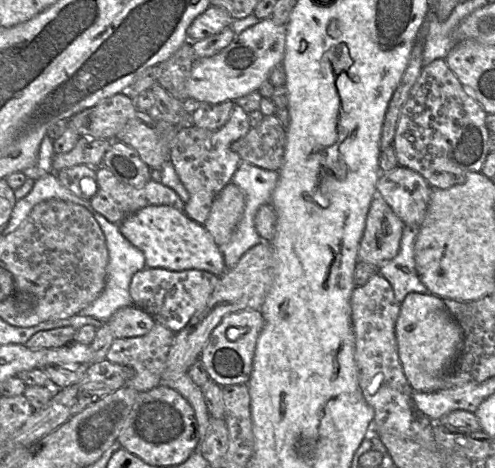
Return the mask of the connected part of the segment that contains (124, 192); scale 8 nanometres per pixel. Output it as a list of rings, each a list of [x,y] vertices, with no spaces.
[[[104,166],[96,168],[96,181],[98,189],[89,200],[90,204],[112,223],[119,224],[128,216],[149,205],[171,205],[183,209],[185,204],[174,190],[163,185],[160,181],[151,179],[142,187],[134,187],[121,182]]]

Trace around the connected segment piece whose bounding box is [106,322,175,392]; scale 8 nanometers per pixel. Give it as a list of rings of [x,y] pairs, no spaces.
[[[156,322],[153,328],[143,336],[114,338],[106,359],[115,364],[131,366],[135,374],[127,380],[127,386],[138,392],[148,391],[161,383],[161,375],[165,369],[174,336],[174,332]]]

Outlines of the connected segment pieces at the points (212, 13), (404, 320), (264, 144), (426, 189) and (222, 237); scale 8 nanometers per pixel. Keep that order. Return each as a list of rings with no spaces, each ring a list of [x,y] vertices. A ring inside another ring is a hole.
[[[210,5],[194,19],[187,30],[187,41],[199,41],[223,31],[233,22],[231,15],[223,8]]]
[[[410,292],[400,303],[395,324],[398,355],[403,372],[415,392],[434,392],[443,388],[443,376],[453,367],[463,345],[463,331],[437,295]]]
[[[273,115],[264,116],[262,121],[231,148],[242,161],[247,161],[266,170],[279,171],[283,165],[286,145],[286,128]]]
[[[397,165],[380,173],[376,189],[405,225],[422,224],[433,188],[419,173]]]
[[[232,182],[216,195],[203,225],[220,249],[230,241],[243,215],[245,203],[244,192]]]

